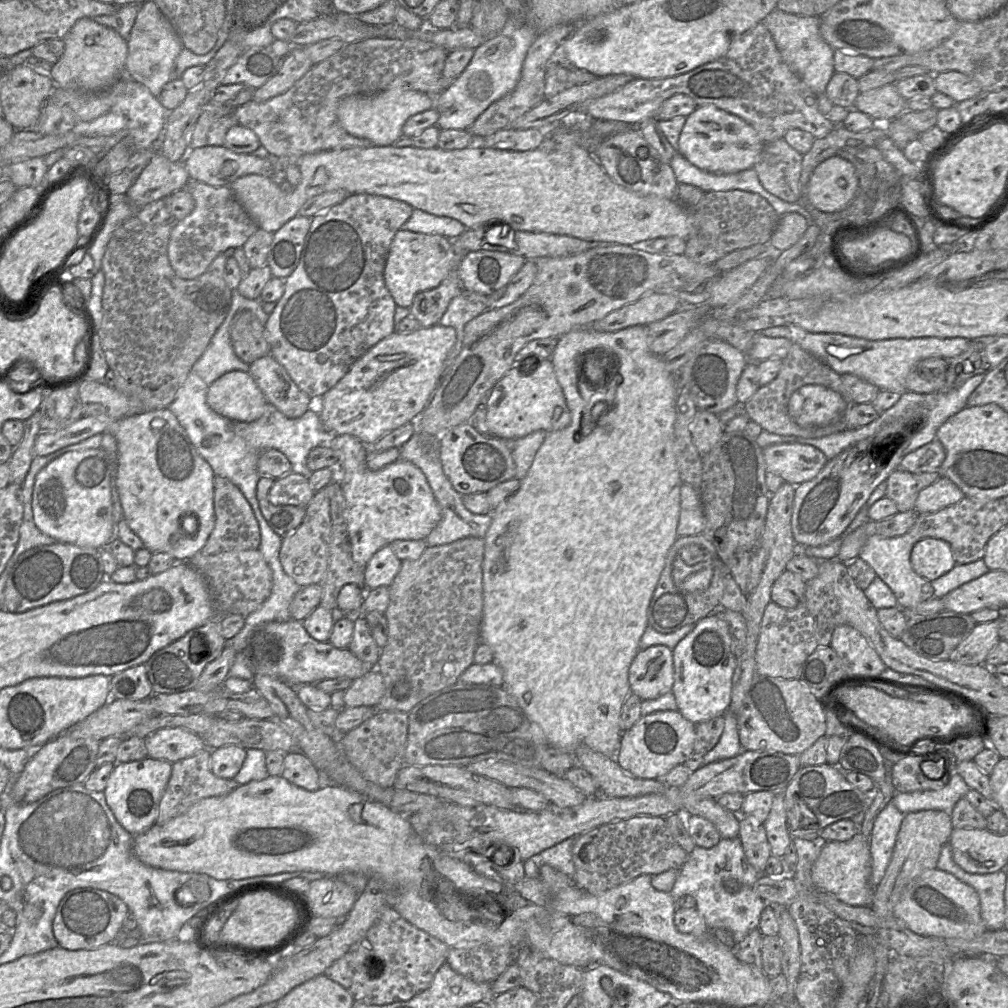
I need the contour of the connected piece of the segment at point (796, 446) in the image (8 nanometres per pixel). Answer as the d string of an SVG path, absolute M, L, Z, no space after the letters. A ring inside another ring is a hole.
M800 443L770 445L762 454L767 472L794 486L812 480L828 461L817 448Z

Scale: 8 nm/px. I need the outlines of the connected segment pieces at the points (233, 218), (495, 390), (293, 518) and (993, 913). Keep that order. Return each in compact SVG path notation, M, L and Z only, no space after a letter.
M189 180L183 189L193 196L195 208L187 217L174 223L168 243L168 258L178 277L191 280L203 274L212 261L228 248L243 247L258 226L229 186L214 187Z
M544 359L533 373L523 373L514 364L488 392L486 422L490 435L503 440L521 438L537 430L553 432L568 426L571 414L551 359Z
M260 476L256 497L263 517L272 530L283 539L302 523L306 515L306 507L272 504L269 500L269 491L274 481L275 479L271 477Z
M948 842L941 849L936 868L953 874L976 890L980 900L981 918L987 930L999 930L1006 927L1005 870L988 874L966 872L953 860L952 848Z

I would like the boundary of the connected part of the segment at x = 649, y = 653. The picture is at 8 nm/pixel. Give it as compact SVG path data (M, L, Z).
M662 645L639 650L629 668L630 693L642 701L671 692L674 684L673 650Z

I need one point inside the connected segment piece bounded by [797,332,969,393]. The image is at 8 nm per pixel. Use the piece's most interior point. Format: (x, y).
(886, 363)

